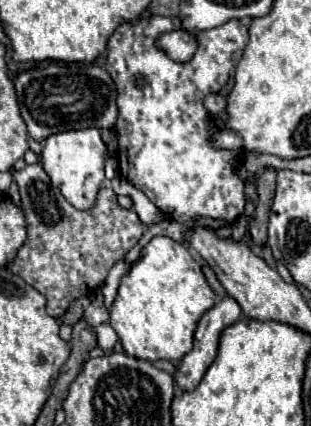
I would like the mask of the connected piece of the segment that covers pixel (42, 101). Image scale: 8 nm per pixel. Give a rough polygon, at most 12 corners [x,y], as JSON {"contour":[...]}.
{"contour":[[96,64],[22,72],[16,94],[34,140],[112,128],[116,86]]}

